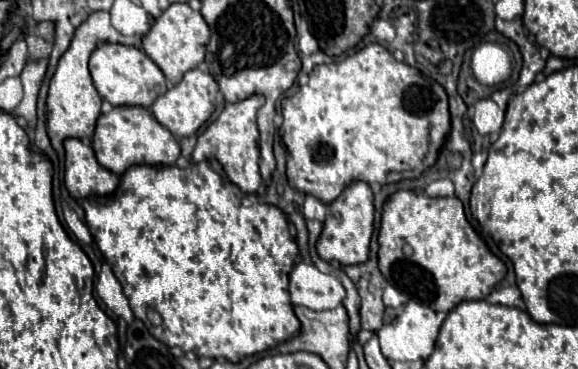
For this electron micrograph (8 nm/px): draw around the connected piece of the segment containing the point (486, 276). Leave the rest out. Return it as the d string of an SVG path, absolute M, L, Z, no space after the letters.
M397 190L383 204L377 242L383 278L411 300L437 312L449 312L465 300L485 300L507 272L469 224L457 196L431 198L423 192Z

